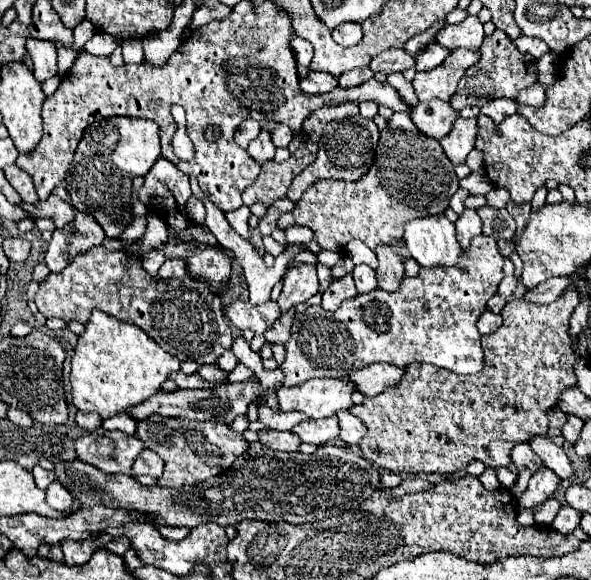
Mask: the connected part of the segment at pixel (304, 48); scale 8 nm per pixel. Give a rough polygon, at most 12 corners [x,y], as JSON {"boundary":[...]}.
{"boundary":[[291,39],[291,51],[297,61],[297,75],[309,73],[313,45],[305,39]]}

